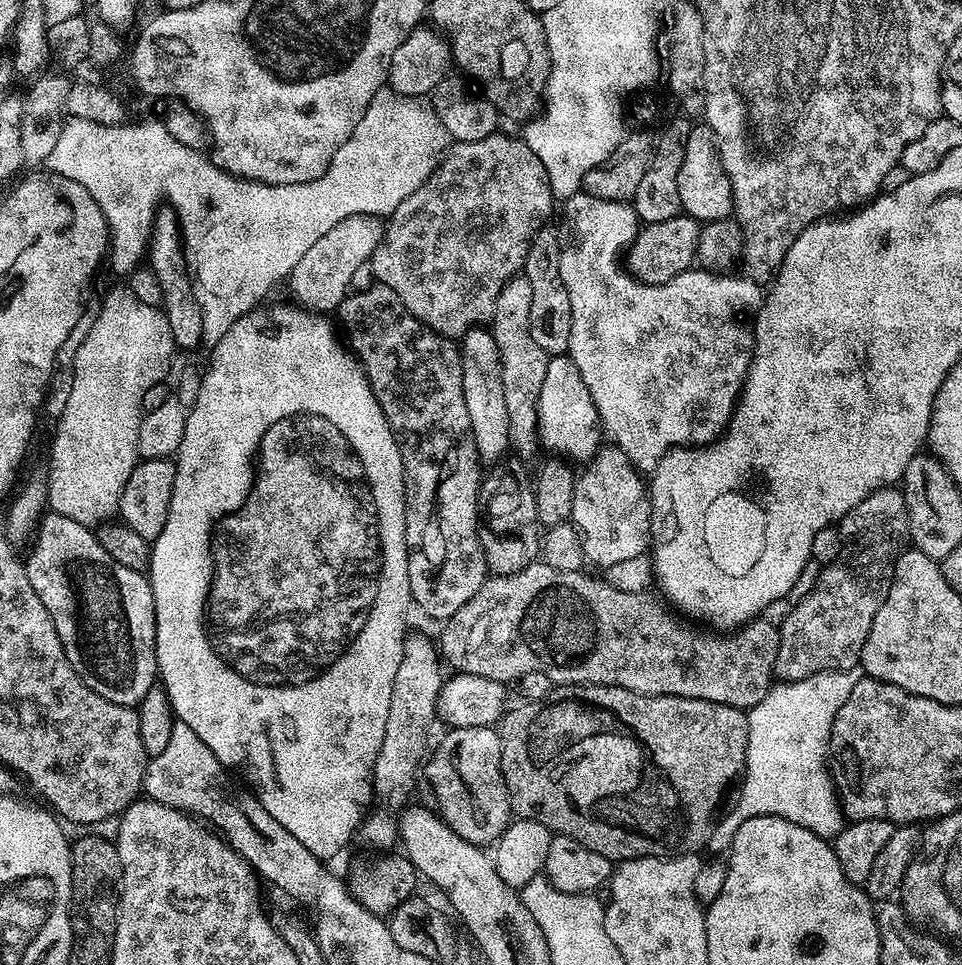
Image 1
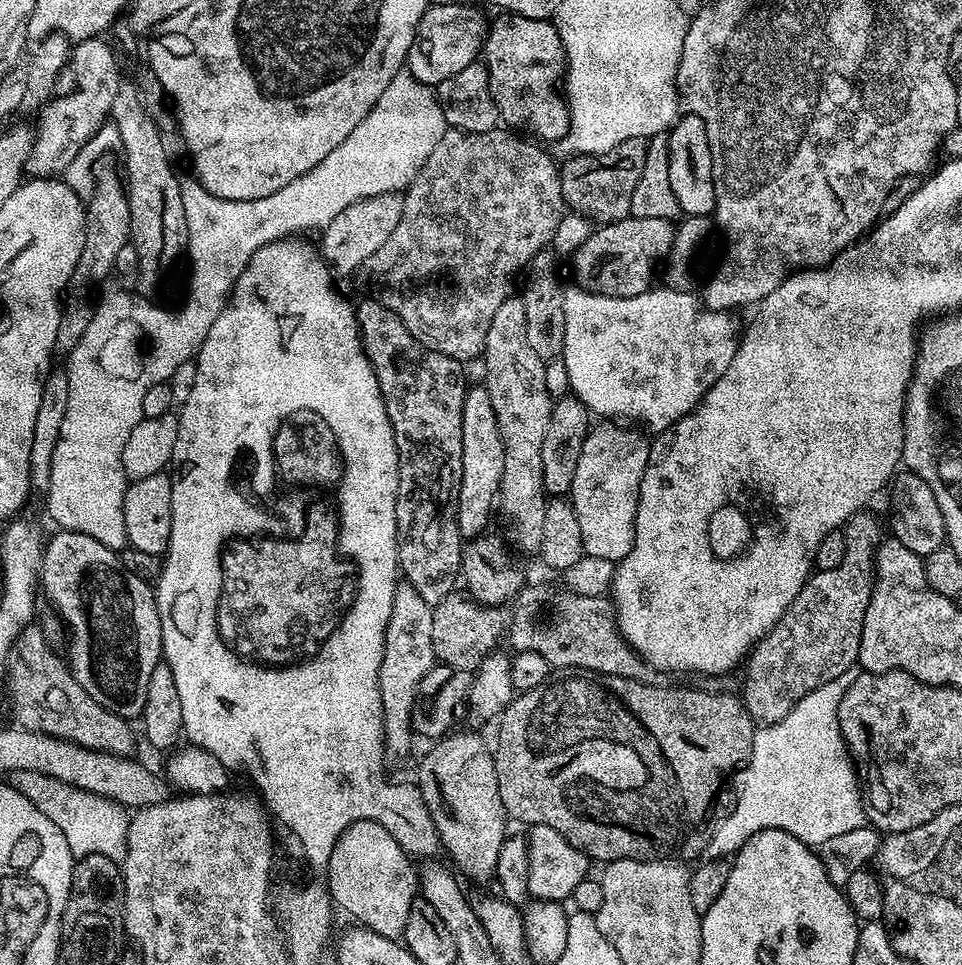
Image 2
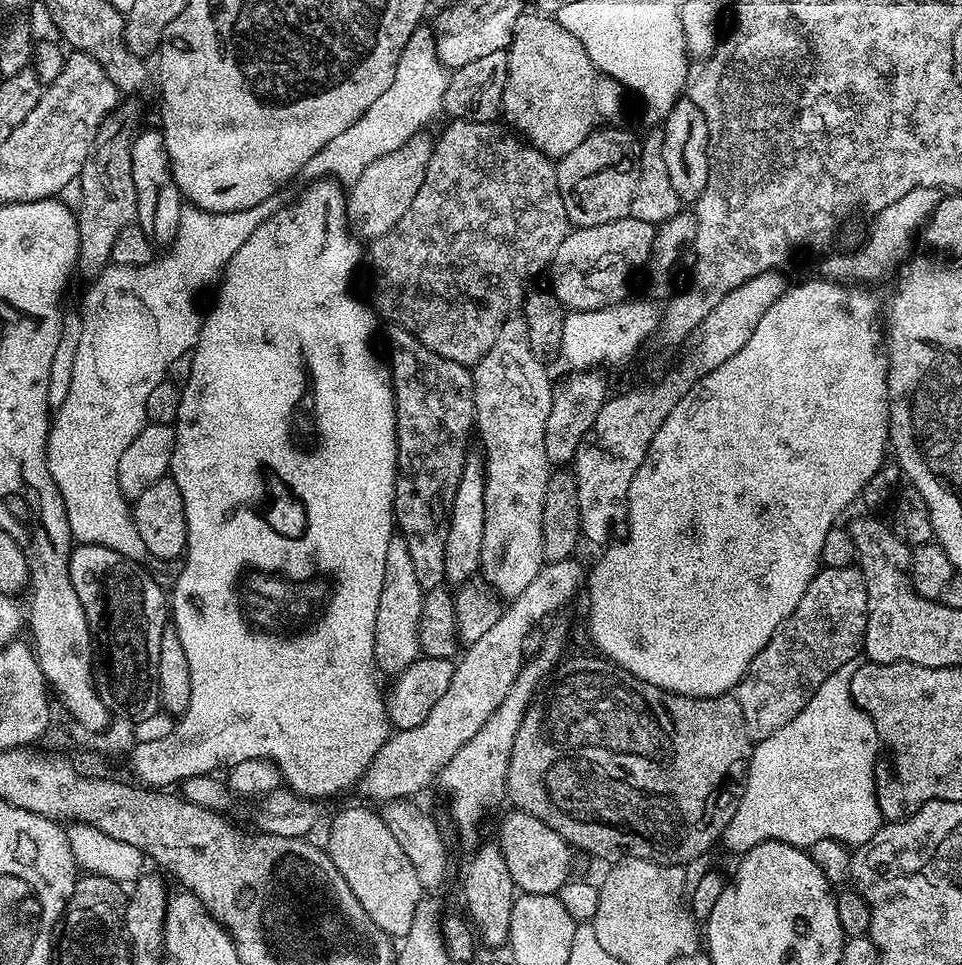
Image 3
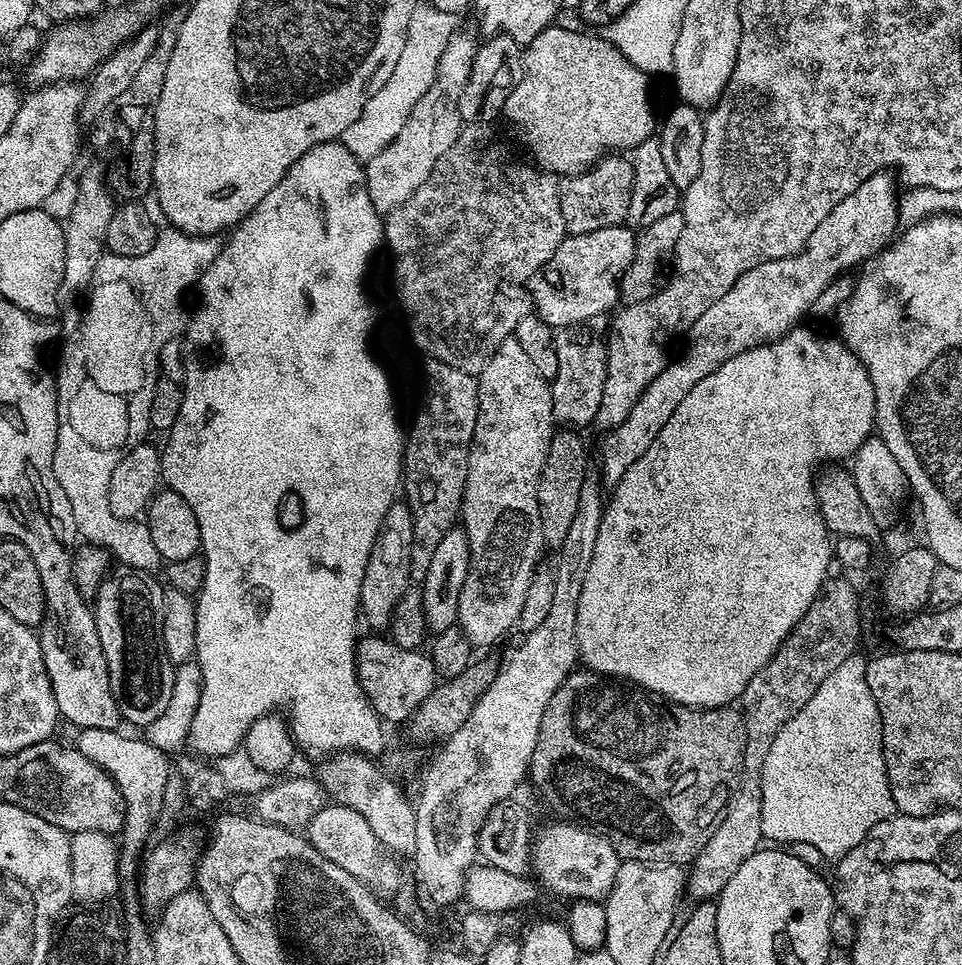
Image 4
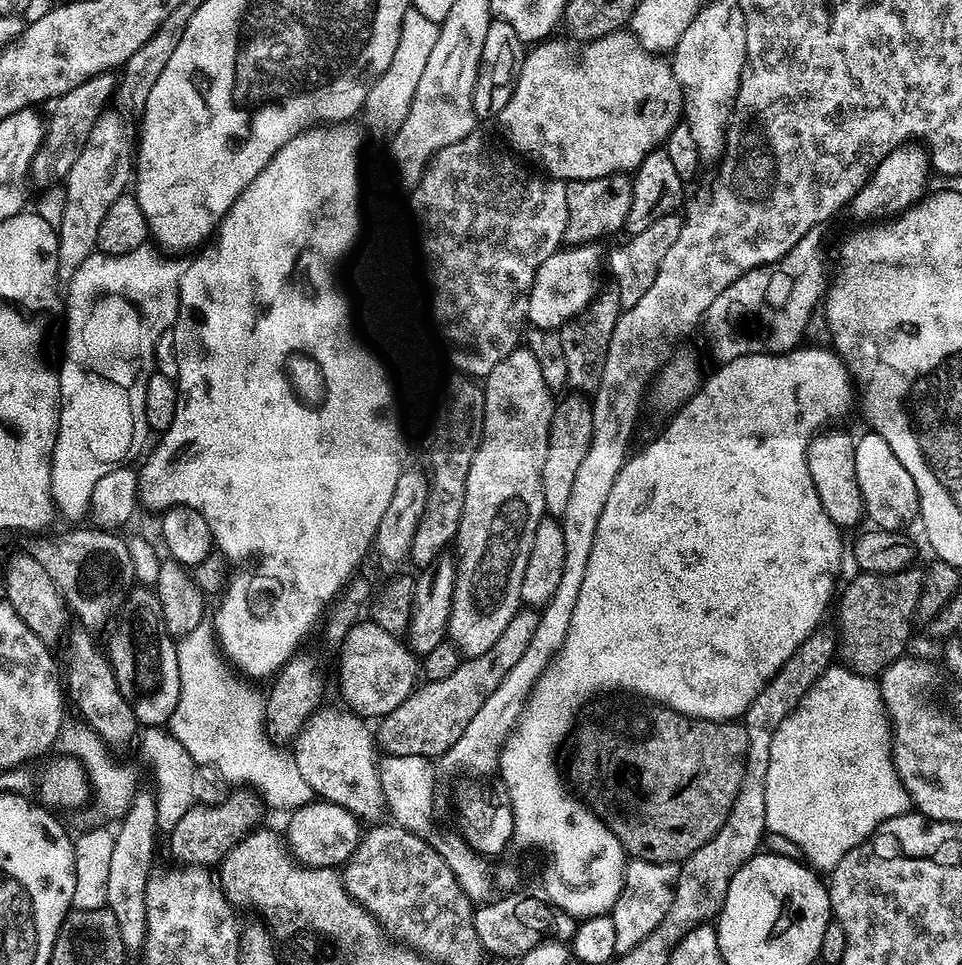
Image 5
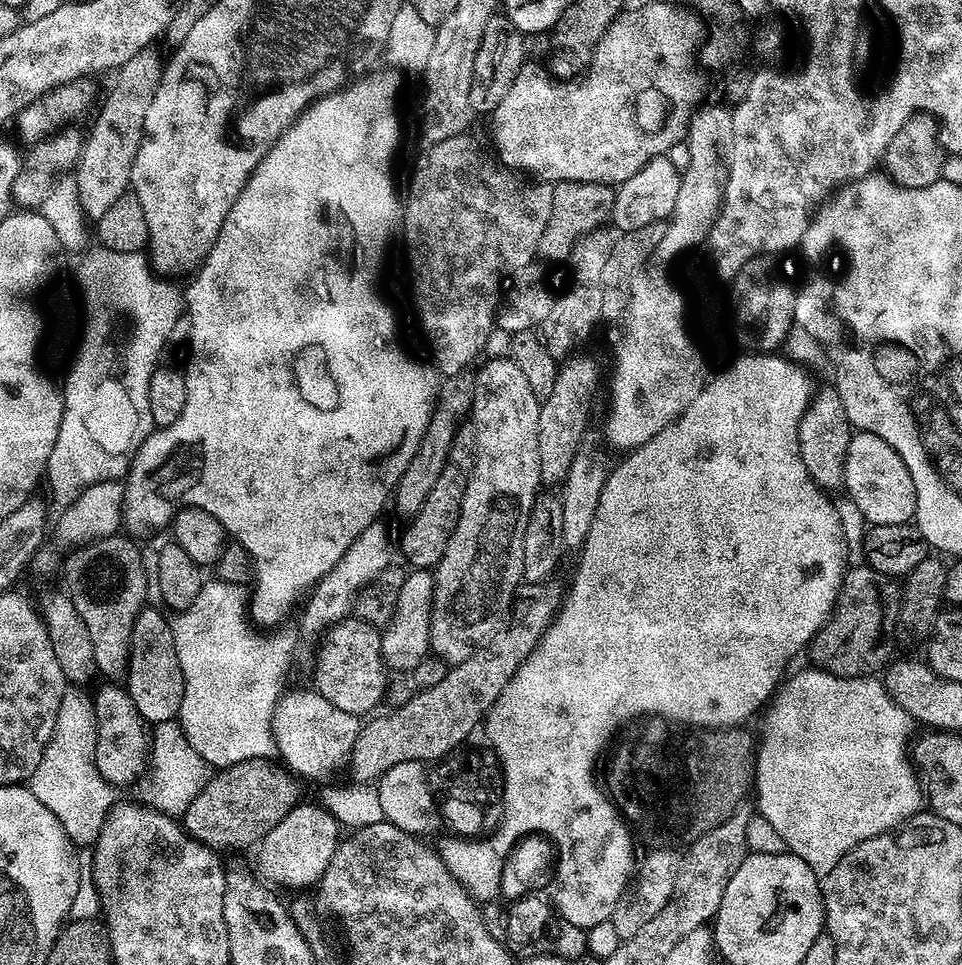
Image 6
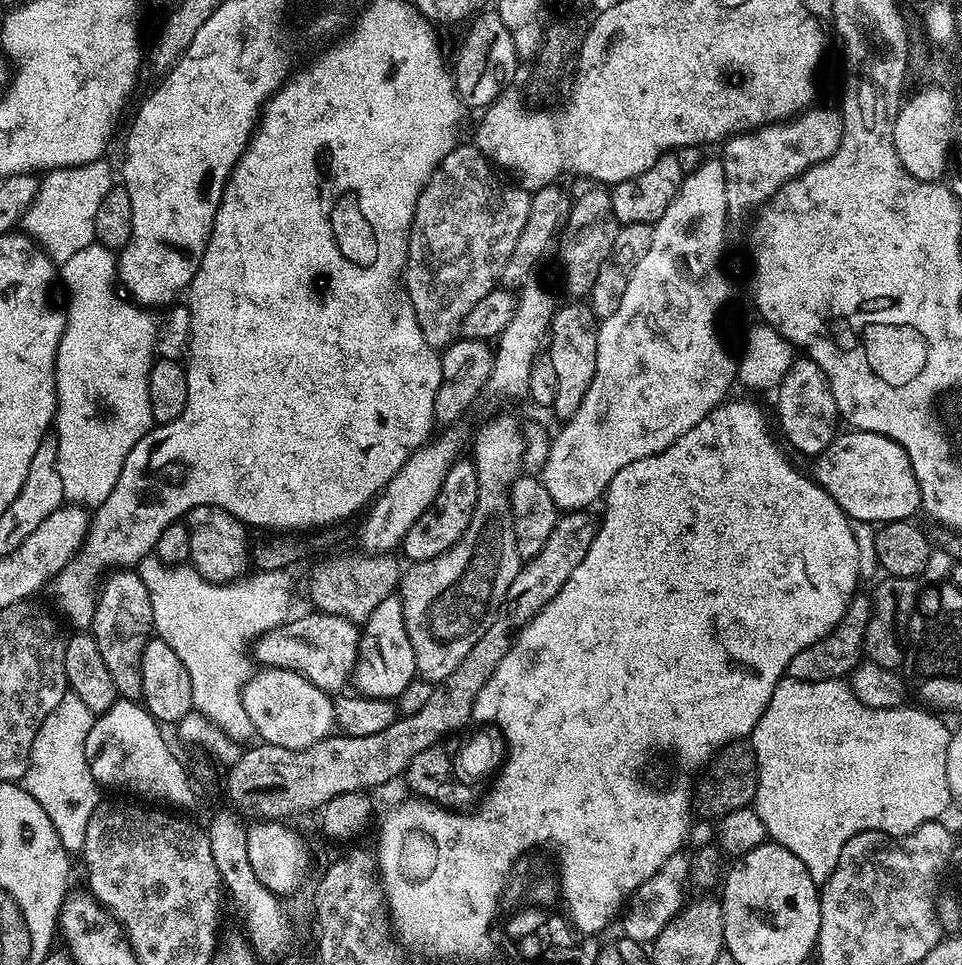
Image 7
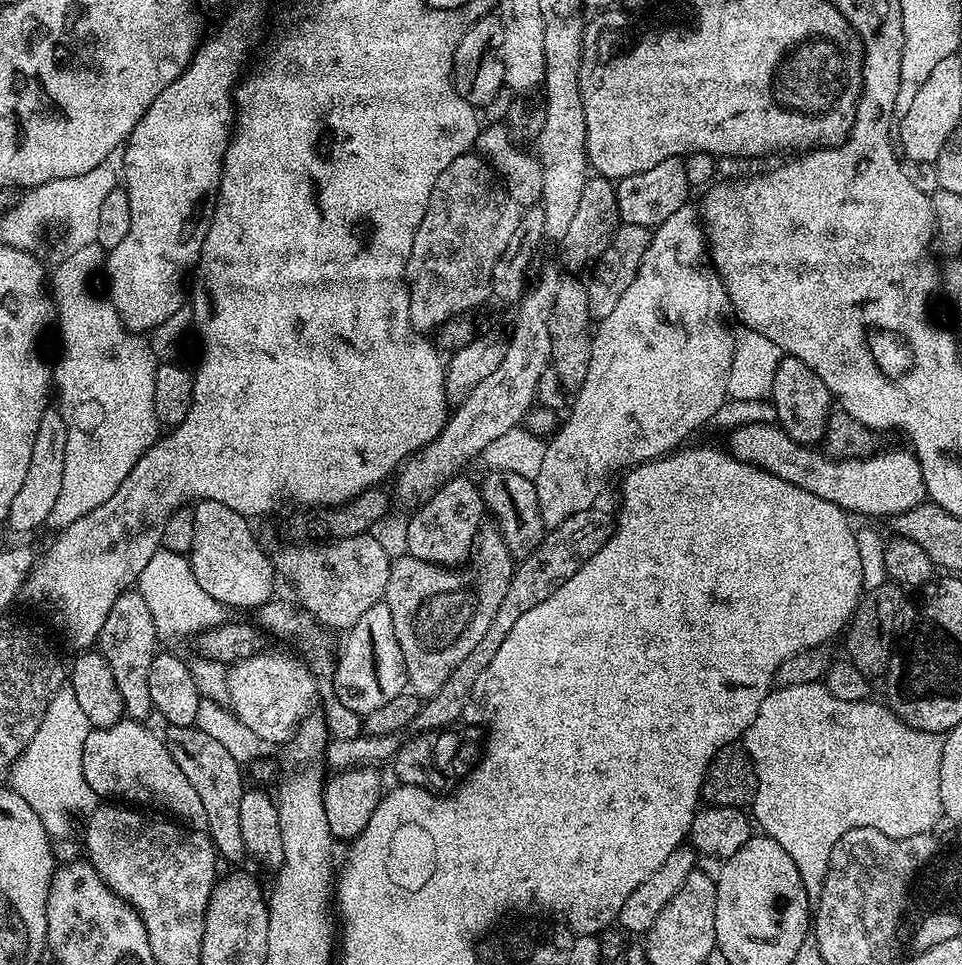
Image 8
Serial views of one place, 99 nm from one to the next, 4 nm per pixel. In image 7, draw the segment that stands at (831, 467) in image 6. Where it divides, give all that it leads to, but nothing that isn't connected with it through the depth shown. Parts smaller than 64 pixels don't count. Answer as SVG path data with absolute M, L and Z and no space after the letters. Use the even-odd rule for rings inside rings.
M807 358L793 359L790 370L782 378L776 394L776 412L780 415L780 428L784 431L783 439L786 444L788 439L787 447L792 447L794 451L809 458L820 456L838 435L836 424L838 425L840 420L840 411L836 409L834 394L830 390L830 382L822 366Z

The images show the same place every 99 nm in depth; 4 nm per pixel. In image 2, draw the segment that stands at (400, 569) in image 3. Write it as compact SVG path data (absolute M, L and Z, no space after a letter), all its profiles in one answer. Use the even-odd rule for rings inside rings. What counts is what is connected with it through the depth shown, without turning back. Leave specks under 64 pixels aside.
M400 582L396 585L396 594L394 596L394 606L390 612L390 622L386 628L386 638L384 639L384 657L382 658L382 666L378 672L378 686L380 687L380 697L382 698L382 714L384 715L384 755L389 761L404 760L408 756L408 751L412 748L412 740L414 741L414 733L412 731L412 711L416 705L416 695L418 694L418 685L422 682L422 678L426 678L426 674L437 663L434 654L434 618L432 617L433 605L426 602L426 598L422 598L422 594L418 594L418 590L414 590L414 586L410 586L407 582Z

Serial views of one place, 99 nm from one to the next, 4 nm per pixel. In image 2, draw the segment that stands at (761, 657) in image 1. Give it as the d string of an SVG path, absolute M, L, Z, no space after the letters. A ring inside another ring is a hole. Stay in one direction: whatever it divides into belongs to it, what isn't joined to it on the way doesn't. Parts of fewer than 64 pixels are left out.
M536 584L520 589L514 599L516 606L516 652L536 651L556 670L583 670L601 672L607 676L621 676L639 680L645 674L646 665L643 656L637 656L620 633L616 625L616 610L607 595L587 597L586 594L574 593L565 586L551 588L548 584ZM453 590L442 602L432 609L434 618L434 654L437 661L448 664L452 668L476 670L489 653L497 651L500 635L504 632L504 616L499 607L480 604L477 600L469 598L463 591Z

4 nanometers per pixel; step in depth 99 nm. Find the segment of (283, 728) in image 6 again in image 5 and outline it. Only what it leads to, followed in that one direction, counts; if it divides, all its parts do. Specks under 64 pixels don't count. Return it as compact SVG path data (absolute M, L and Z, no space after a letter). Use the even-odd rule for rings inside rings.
M321 706L309 716L303 727L294 737L294 755L302 778L310 782L313 793L321 801L328 801L353 812L358 818L372 816L385 807L382 786L379 782L378 745L374 739L373 729L367 728L365 721L355 712Z

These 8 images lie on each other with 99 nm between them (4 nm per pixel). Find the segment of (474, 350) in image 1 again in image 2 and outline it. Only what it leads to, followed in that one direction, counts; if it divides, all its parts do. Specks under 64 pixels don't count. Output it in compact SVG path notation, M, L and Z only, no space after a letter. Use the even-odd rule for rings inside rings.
M484 386L469 387L462 406L462 482L456 495L456 524L461 537L475 538L487 529L484 527L500 494L504 465L502 434L490 396Z

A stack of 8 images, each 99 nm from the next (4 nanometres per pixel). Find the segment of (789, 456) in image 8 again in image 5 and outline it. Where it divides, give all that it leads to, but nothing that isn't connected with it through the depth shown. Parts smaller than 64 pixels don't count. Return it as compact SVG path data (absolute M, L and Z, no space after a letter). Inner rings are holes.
M865 431L865 436L855 441L854 474L858 480L858 490L862 490L862 502L867 519L878 528L888 532L907 529L907 524L917 519L920 514L918 502L918 486L914 486L914 478L906 471L906 466L898 462L894 450L886 442L886 438L877 432Z

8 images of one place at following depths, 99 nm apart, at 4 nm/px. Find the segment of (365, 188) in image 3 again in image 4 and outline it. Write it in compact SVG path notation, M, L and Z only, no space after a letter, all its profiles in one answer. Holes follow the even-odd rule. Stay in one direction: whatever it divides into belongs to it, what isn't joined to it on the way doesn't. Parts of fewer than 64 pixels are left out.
M457 30L446 42L446 50L442 50L442 58L438 62L438 70L430 90L418 98L414 110L410 110L410 118L406 118L406 126L402 126L398 138L382 150L382 154L374 154L366 162L364 170L364 187L370 194L370 202L377 213L387 214L408 201L410 194L430 178L430 170L454 146L454 138L458 138L462 127L460 118L460 99L462 90L470 78L470 70L474 66L478 47L477 33Z

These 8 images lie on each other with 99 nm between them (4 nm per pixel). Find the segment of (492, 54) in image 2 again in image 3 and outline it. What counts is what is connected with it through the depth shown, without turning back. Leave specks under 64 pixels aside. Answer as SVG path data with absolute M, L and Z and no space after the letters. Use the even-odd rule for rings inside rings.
M525 14L516 22L512 42L506 49L508 77L500 106L503 119L508 119L507 123L527 143L539 152L559 158L570 154L570 150L574 150L574 146L583 142L601 122L615 121L612 119L620 112L622 89L612 77L603 75L592 65L582 42L578 42L578 38L574 38L574 34L566 30L566 26L559 24L551 15L535 15Z

